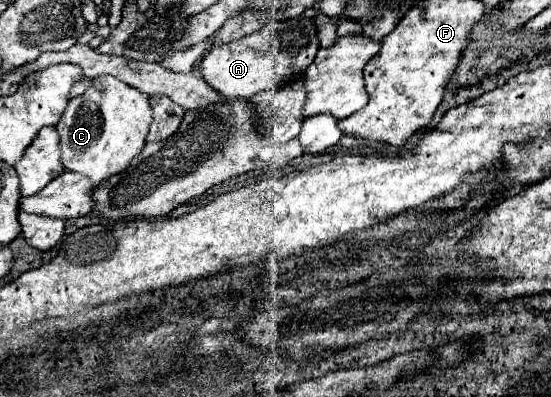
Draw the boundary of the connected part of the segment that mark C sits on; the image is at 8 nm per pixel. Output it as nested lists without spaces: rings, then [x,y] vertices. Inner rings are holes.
[[[97,76],[83,96],[71,98],[59,124],[63,164],[71,172],[81,172],[99,186],[101,180],[125,170],[145,144],[151,124],[149,98],[115,76]]]

